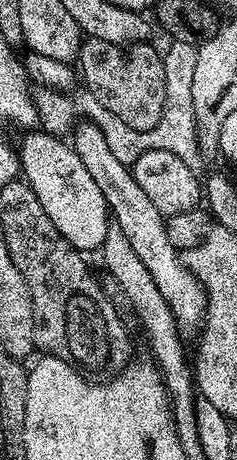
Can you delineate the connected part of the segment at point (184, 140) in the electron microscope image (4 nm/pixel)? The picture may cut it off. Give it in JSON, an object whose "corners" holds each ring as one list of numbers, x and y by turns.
{"corners":[[171,40,169,48,164,49,163,65,165,66,165,110,161,122,153,130,135,130,131,140,143,140,147,144,147,151,163,149,169,151,193,171,200,171,203,157,200,154,199,139,196,136,195,113,193,111,193,79,197,65,198,45,180,40]]}

